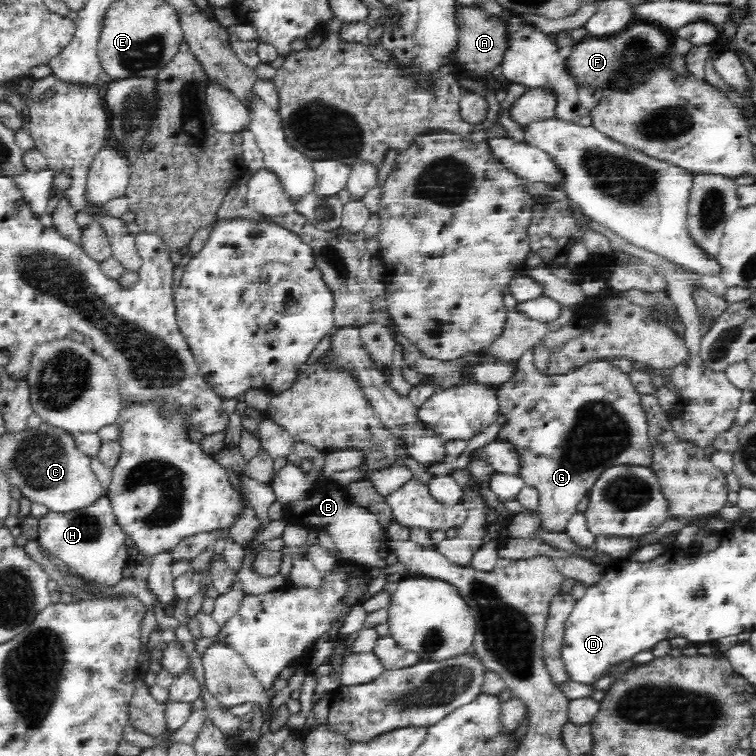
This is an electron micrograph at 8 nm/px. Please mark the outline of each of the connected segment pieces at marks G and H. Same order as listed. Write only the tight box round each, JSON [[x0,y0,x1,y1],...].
[[497,349,652,533],[37,496,129,586]]

